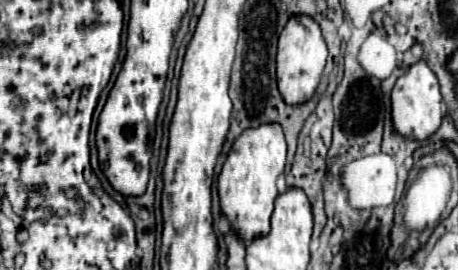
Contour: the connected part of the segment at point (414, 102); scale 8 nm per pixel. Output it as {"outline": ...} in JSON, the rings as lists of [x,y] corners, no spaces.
{"outline":[[[414,62],[398,80],[392,90],[392,122],[398,134],[406,138],[426,140],[436,132],[442,122],[442,94],[436,74],[430,70],[428,62]]]}

